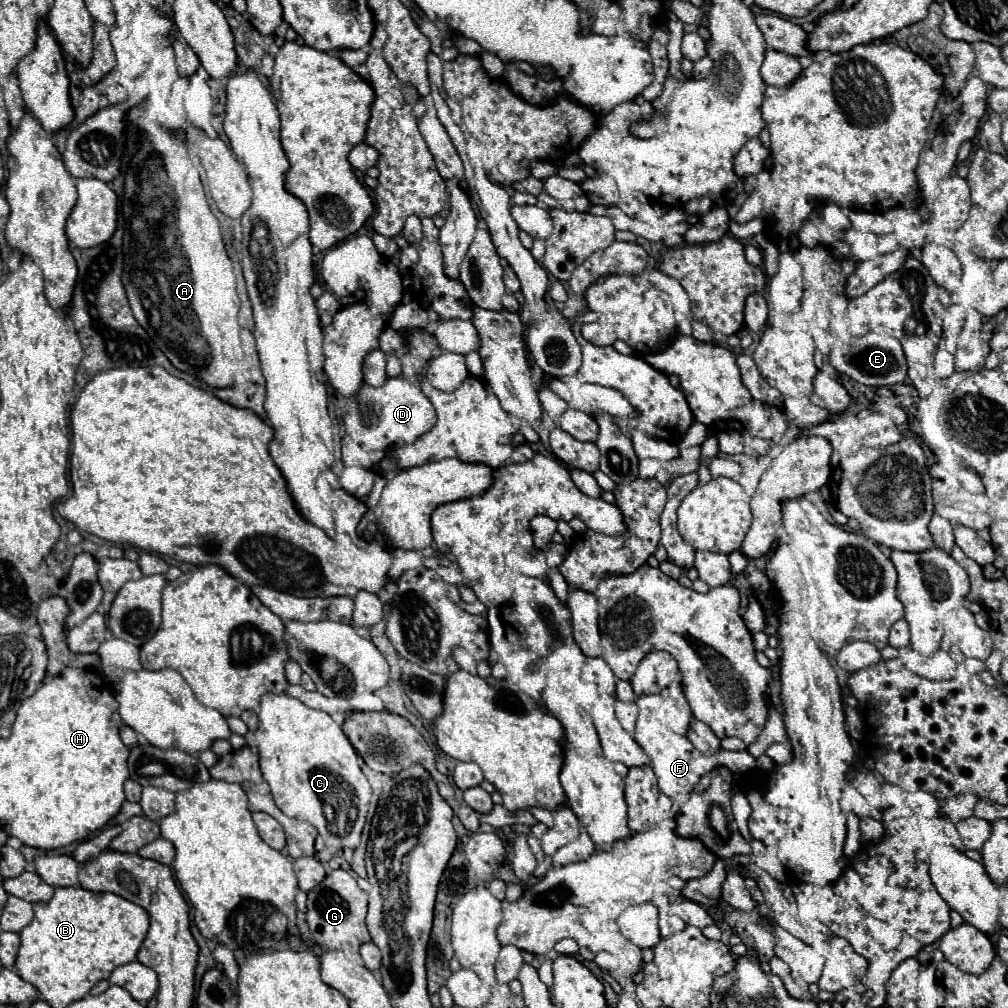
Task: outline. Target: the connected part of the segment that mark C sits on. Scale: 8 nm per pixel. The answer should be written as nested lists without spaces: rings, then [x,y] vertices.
[[[264,693],[264,697],[260,697],[258,717],[260,725],[254,731],[254,741],[260,755],[260,771],[264,781],[270,785],[276,807],[288,817],[312,823],[330,851],[358,847],[372,789],[358,765],[358,755],[344,735],[342,727],[334,723],[328,713],[306,707],[302,701],[286,693]]]

